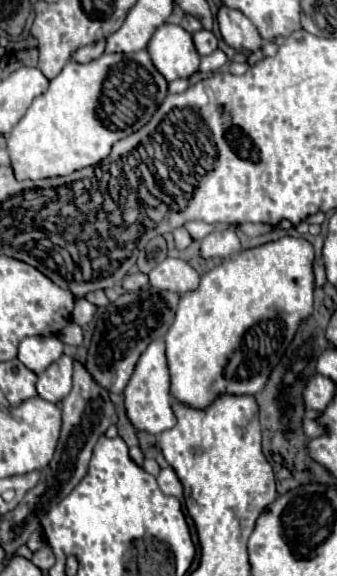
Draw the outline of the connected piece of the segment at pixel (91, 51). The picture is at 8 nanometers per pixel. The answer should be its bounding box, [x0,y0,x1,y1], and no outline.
[70,42,104,62]

